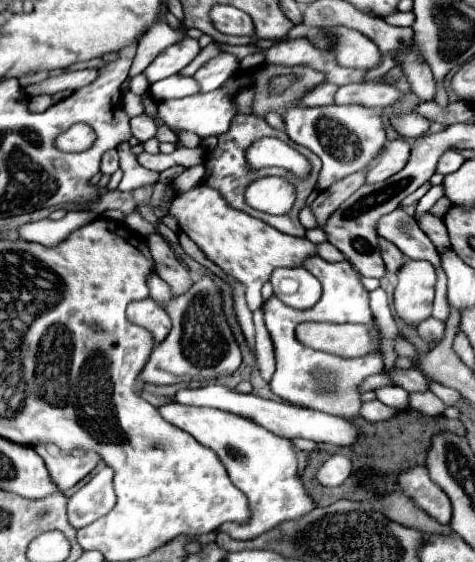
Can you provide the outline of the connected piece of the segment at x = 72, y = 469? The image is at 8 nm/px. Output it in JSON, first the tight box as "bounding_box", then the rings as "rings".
{"bounding_box":[34,445,100,491],"rings":[[[34,445],[34,451],[44,459],[46,467],[48,467],[48,471],[50,471],[50,475],[52,475],[52,481],[60,487],[60,491],[68,491],[70,487],[74,487],[74,485],[76,485],[80,479],[84,479],[84,477],[98,465],[98,461],[100,461],[98,455],[72,455],[78,448],[82,449],[82,447],[76,447],[76,449],[72,449],[69,453],[62,453],[62,451],[52,453],[46,445]]]}

